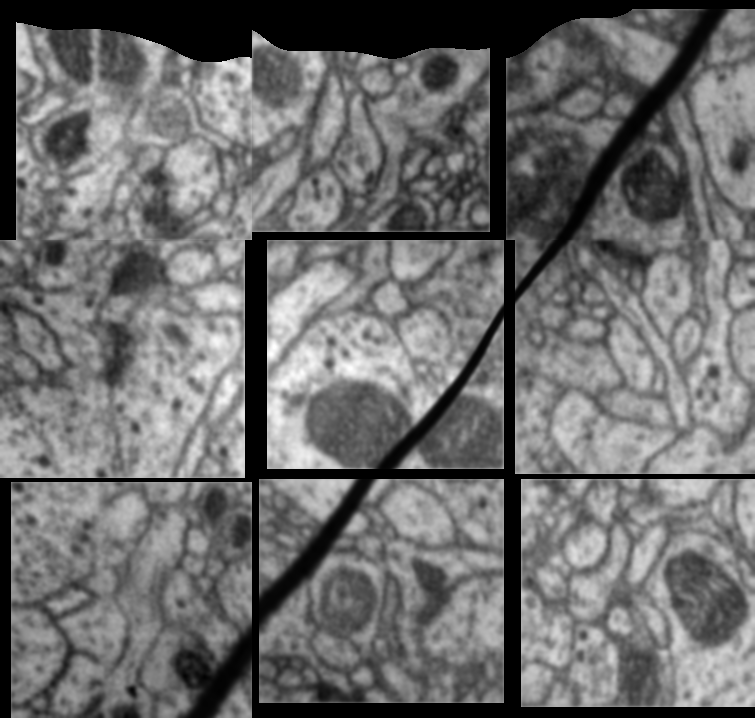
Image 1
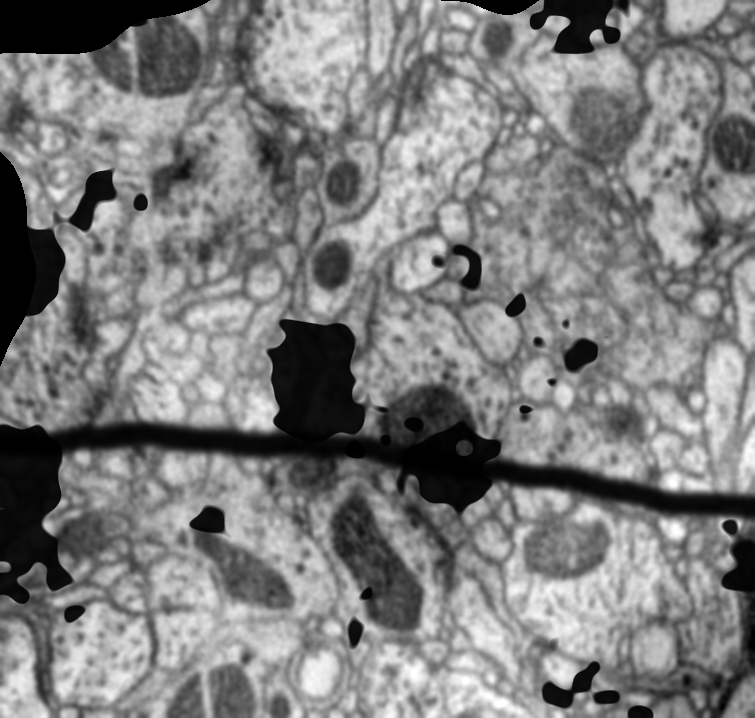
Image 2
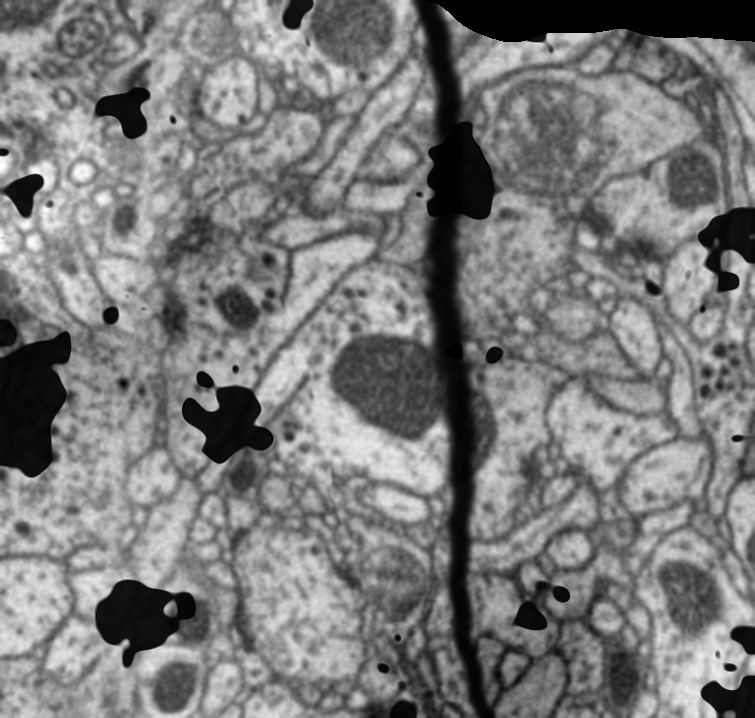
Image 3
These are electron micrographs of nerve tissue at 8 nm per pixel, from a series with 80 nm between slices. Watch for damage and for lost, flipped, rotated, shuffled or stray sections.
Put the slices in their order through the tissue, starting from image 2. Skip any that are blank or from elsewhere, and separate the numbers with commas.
2, 1, 3

